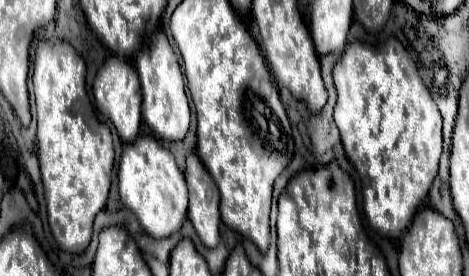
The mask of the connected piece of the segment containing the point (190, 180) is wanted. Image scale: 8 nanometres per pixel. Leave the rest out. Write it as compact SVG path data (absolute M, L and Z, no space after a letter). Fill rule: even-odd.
M195 152L187 154L185 180L189 188L189 220L195 226L201 242L207 248L215 248L219 242L219 224L221 224L219 190Z

